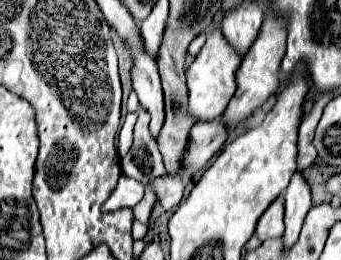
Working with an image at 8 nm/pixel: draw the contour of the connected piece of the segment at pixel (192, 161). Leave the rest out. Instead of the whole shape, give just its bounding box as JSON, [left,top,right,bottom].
[183,117,229,177]

